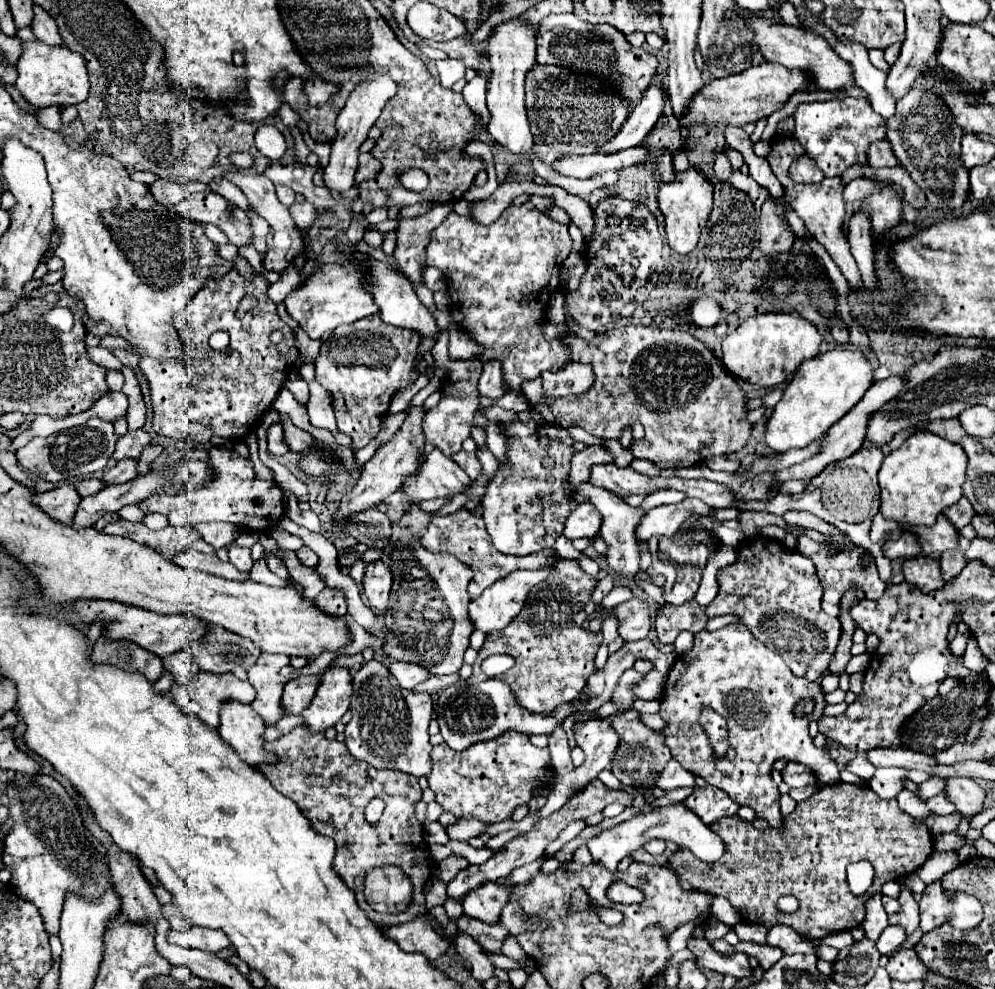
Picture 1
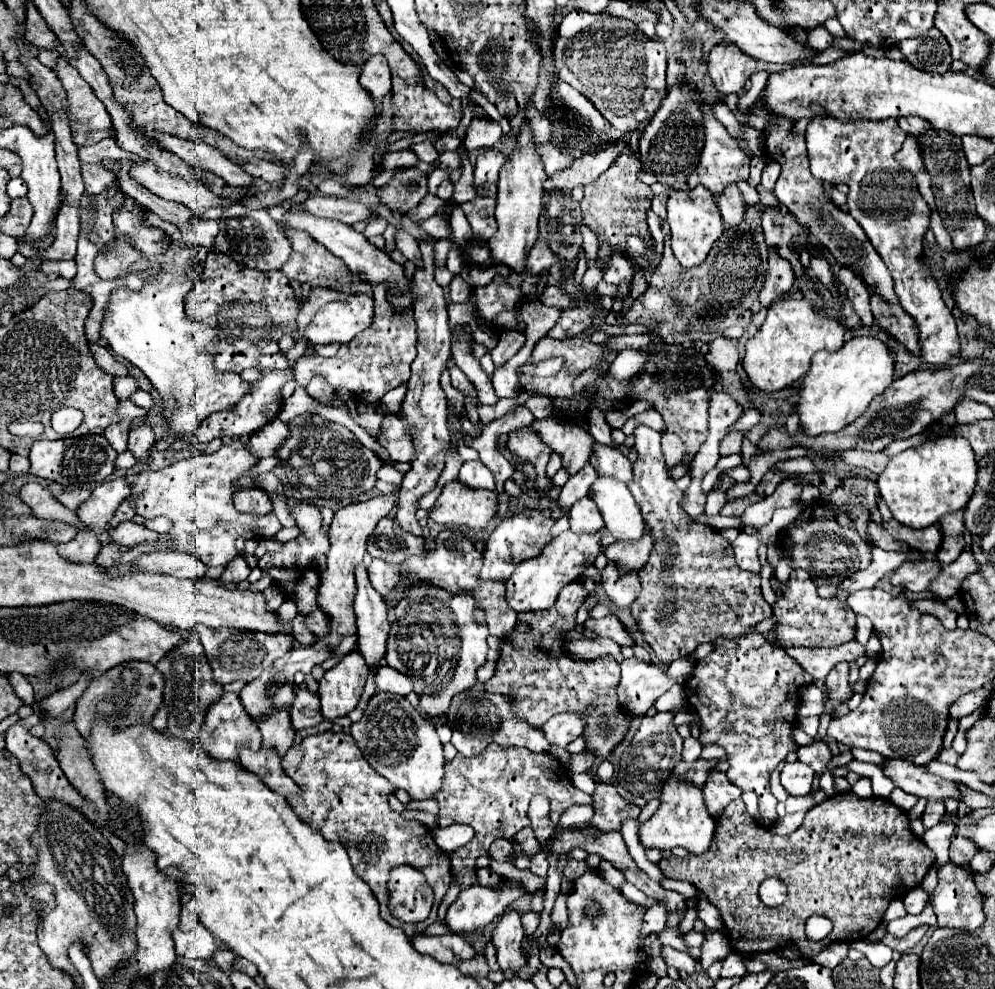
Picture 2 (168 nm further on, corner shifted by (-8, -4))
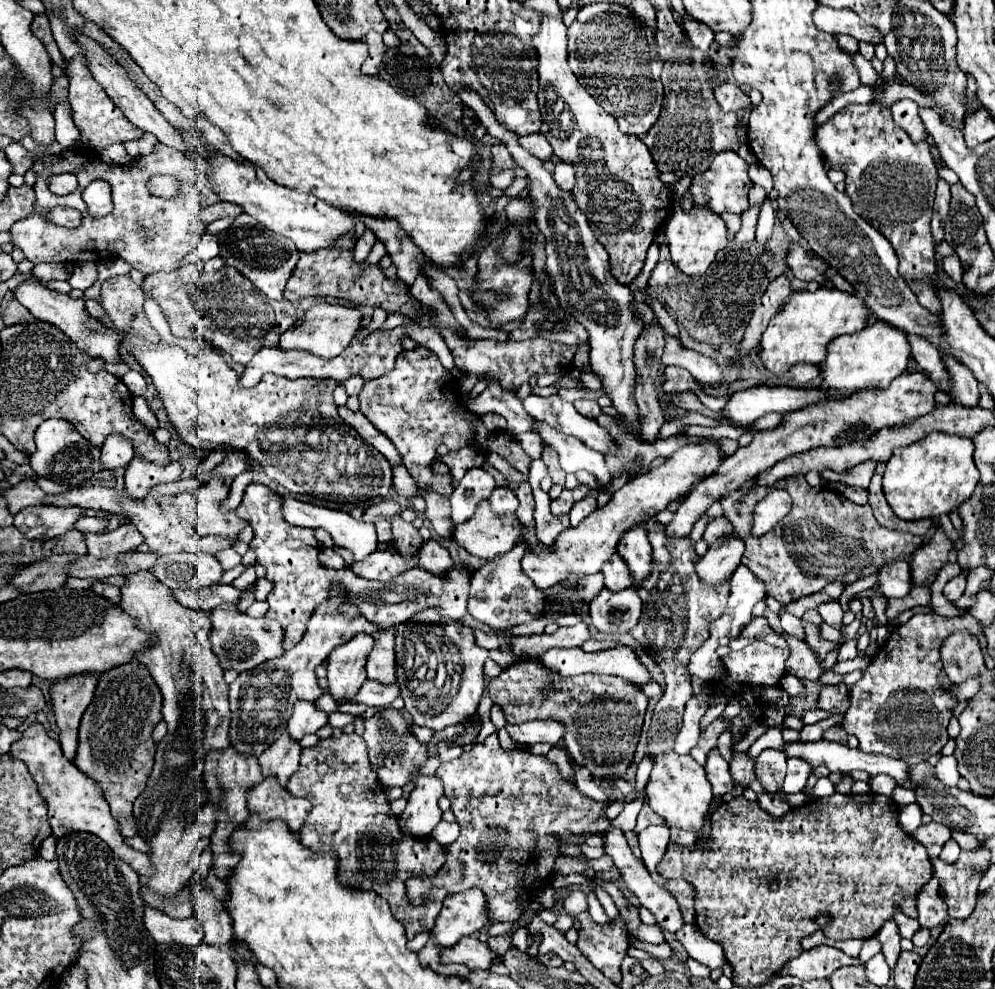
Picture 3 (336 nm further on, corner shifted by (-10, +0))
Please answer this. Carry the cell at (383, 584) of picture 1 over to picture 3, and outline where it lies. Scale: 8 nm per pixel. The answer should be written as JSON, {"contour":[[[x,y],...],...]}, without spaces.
{"contour":[[[377,548],[363,562],[355,562],[351,570],[357,576],[363,576],[367,580],[389,582],[389,580],[395,580],[399,574],[403,574],[407,568],[411,568],[411,564],[405,558],[401,558],[395,550]]]}

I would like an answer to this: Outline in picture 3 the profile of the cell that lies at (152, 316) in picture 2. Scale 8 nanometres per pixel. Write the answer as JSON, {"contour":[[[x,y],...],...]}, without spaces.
{"contour":[[[137,338],[131,346],[131,354],[151,376],[179,440],[195,450],[211,450],[219,444],[251,450],[251,446],[255,446],[257,432],[263,430],[271,418],[279,418],[285,396],[297,396],[305,410],[317,412],[325,418],[335,418],[337,414],[337,404],[333,402],[333,390],[337,382],[331,380],[287,380],[283,376],[265,374],[257,386],[245,390],[239,384],[237,374],[219,354],[209,348],[203,348],[197,356],[191,356],[179,348],[179,344],[165,342],[163,338],[159,338],[159,342]]]}

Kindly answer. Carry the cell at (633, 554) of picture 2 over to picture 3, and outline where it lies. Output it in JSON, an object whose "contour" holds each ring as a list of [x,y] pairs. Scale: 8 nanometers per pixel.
{"contour":[[[615,552],[601,568],[601,572],[605,574],[605,588],[609,590],[623,590],[623,588],[629,588],[631,586],[631,570],[627,566],[627,562]]]}

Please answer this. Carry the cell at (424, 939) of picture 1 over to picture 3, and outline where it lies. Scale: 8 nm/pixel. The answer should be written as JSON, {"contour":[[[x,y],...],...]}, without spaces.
{"contour":[[[463,936],[457,944],[453,944],[449,948],[441,948],[441,964],[459,962],[469,968],[487,970],[491,966],[493,958],[495,958],[495,954],[477,936]]]}

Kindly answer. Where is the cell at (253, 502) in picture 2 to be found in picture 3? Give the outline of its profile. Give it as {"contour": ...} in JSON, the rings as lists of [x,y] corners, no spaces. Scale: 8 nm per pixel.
{"contour":[[[249,484],[245,488],[243,500],[237,508],[237,516],[251,522],[255,538],[251,540],[251,548],[257,552],[257,564],[267,568],[267,578],[273,582],[275,590],[269,592],[269,618],[275,618],[285,626],[285,622],[307,620],[319,602],[327,598],[327,588],[331,582],[323,582],[325,570],[319,562],[319,542],[313,536],[311,528],[291,526],[283,520],[281,498],[273,490],[263,484]]]}

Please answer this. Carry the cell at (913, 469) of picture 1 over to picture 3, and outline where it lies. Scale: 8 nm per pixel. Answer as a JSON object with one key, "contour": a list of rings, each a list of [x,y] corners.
{"contour":[[[935,432],[913,446],[895,450],[883,474],[883,492],[899,518],[935,520],[959,508],[973,494],[977,482],[979,470],[973,462],[973,442],[969,438]]]}

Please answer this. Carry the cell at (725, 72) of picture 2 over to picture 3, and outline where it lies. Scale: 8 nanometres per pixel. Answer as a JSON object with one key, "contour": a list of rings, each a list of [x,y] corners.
{"contour":[[[729,82],[715,88],[715,98],[723,110],[733,110],[733,112],[749,104],[749,96],[741,92],[739,86],[733,86]]]}

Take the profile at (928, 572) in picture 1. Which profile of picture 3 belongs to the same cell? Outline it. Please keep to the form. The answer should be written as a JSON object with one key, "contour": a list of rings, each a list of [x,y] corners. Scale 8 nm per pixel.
{"contour":[[[899,560],[899,562],[887,564],[879,572],[879,590],[887,598],[903,598],[903,596],[907,596],[911,586],[913,586],[913,578],[911,578],[909,560]]]}

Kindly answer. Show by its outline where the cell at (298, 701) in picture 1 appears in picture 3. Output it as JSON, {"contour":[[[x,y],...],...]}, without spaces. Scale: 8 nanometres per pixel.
{"contour":[[[295,702],[293,704],[293,716],[287,724],[287,732],[291,738],[301,740],[305,734],[315,734],[319,728],[327,724],[327,712],[319,710],[315,702]]]}

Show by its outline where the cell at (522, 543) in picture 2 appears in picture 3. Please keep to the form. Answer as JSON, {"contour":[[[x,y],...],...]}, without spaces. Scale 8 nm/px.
{"contour":[[[527,540],[517,542],[511,552],[485,560],[485,564],[473,572],[469,614],[475,620],[481,620],[489,626],[509,628],[509,626],[517,626],[517,624],[525,624],[529,620],[541,618],[545,608],[545,594],[539,594],[539,590],[531,586],[531,580],[523,574],[519,564],[523,554],[529,550],[531,550],[531,544]]]}

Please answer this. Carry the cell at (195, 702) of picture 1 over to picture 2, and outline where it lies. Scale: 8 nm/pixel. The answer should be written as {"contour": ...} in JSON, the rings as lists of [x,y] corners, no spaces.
{"contour":[[[223,694],[219,702],[215,702],[203,722],[203,728],[199,732],[199,746],[205,750],[211,758],[217,760],[239,760],[239,750],[241,748],[251,748],[259,750],[261,748],[261,732],[255,726],[255,722],[249,718],[245,712],[241,700],[237,694]]]}

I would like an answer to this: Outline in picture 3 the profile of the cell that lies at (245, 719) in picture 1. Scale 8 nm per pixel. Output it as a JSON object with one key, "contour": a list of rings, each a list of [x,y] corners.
{"contour":[[[275,776],[265,778],[259,786],[247,790],[247,804],[251,812],[259,812],[263,820],[281,818],[289,822],[291,830],[299,832],[309,810],[311,802],[307,798],[293,796],[287,788],[279,784]]]}

